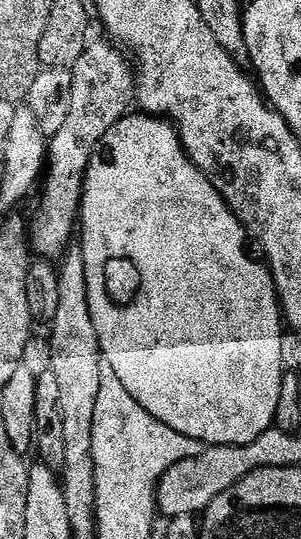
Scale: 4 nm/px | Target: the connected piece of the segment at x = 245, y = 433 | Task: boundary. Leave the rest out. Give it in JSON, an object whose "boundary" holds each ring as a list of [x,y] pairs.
{"boundary":[[[128,113],[124,119],[117,121],[117,125],[113,125],[113,129],[109,129],[109,133],[105,133],[105,137],[99,143],[99,147],[95,150],[95,155],[91,159],[91,164],[87,170],[87,176],[83,182],[83,206],[81,208],[81,246],[83,248],[83,256],[85,257],[85,285],[89,289],[89,313],[93,317],[93,329],[97,329],[97,337],[99,338],[99,349],[103,356],[103,362],[110,365],[113,373],[117,373],[117,378],[121,381],[121,385],[125,385],[125,389],[129,389],[129,393],[140,403],[146,411],[153,417],[157,417],[157,421],[161,421],[165,425],[169,425],[169,429],[177,429],[177,433],[181,433],[185,437],[193,437],[199,443],[210,445],[213,447],[232,447],[233,445],[249,445],[253,441],[257,441],[257,437],[261,437],[261,433],[272,430],[275,414],[277,413],[277,397],[281,397],[281,381],[285,364],[283,364],[283,327],[285,331],[285,319],[281,314],[281,304],[279,302],[279,292],[275,289],[275,280],[271,278],[271,272],[262,262],[254,263],[251,255],[247,252],[247,243],[249,244],[249,236],[243,230],[243,226],[239,224],[239,219],[231,212],[231,205],[228,200],[221,197],[221,193],[217,193],[217,189],[213,189],[213,185],[205,177],[205,173],[201,173],[201,169],[197,169],[197,165],[193,165],[191,158],[185,153],[183,142],[179,140],[179,133],[168,120],[162,117],[154,117],[146,113]]]}

